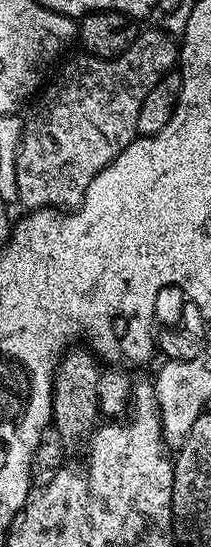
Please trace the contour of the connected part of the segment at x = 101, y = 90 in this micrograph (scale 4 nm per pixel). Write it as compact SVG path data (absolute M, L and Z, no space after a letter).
M163 28L148 29L137 32L134 43L130 43L130 47L122 55L111 59L106 57L93 57L91 55L79 55L73 61L68 61L64 65L64 70L56 77L56 82L49 87L48 90L43 90L44 98L40 101L40 106L32 113L32 118L29 121L25 120L22 125L20 134L20 149L16 152L16 195L19 204L24 204L25 210L33 209L55 209L57 211L72 211L75 210L86 195L86 191L90 187L90 183L94 179L94 175L98 175L98 171L105 169L111 161L113 161L125 147L132 141L135 141L138 134L136 124L138 123L138 111L142 107L144 97L150 95L150 91L154 91L154 87L166 74L173 72L178 65L178 45L173 36L165 32Z

